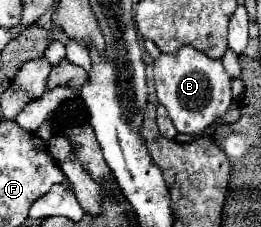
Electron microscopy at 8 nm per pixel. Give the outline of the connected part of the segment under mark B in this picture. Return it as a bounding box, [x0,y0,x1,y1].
[154,46,232,134]

